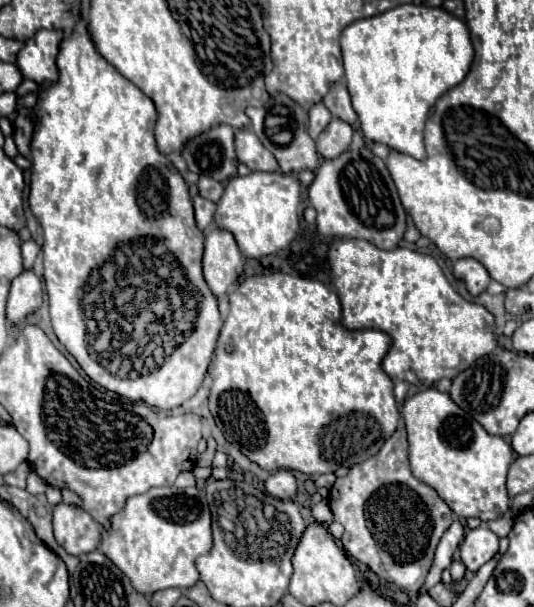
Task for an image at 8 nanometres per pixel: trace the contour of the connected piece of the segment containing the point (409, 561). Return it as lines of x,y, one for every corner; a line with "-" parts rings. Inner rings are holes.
399,427
379,453
335,481
329,493
333,521
345,527
343,547
357,561
371,567
387,583
403,591
419,591
425,583
441,535
449,529
453,511
425,483
415,479
407,461
407,433

